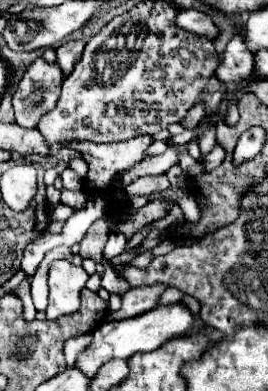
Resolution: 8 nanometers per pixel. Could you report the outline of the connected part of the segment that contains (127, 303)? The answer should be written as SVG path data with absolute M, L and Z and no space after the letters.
M161 283L153 285L153 287L139 287L139 289L129 289L123 293L123 305L119 311L111 311L107 315L107 319L113 321L121 321L121 319L129 319L129 317L137 317L145 311L151 311L157 305L159 295L165 291L165 287L161 287Z

